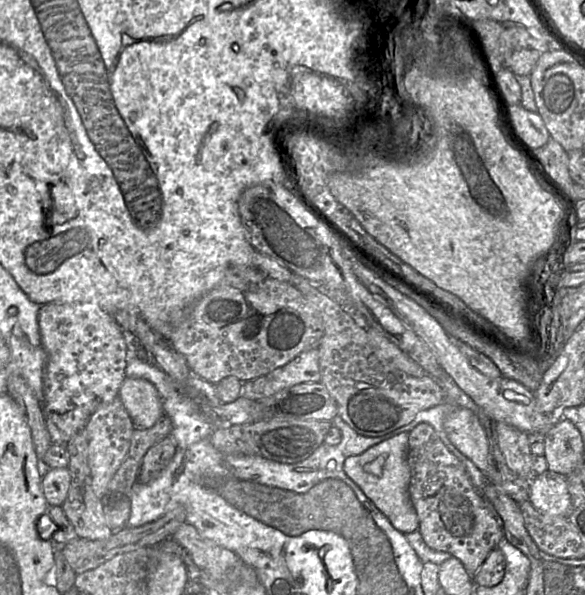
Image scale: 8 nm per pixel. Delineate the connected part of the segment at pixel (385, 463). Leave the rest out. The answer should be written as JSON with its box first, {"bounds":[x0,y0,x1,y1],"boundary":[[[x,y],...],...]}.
{"bounds":[344,433,419,534],"boundary":[[[401,433],[344,462],[345,473],[389,519],[394,528],[403,534],[412,533],[419,526],[409,494],[411,471],[407,462],[408,440],[409,433]]]}

